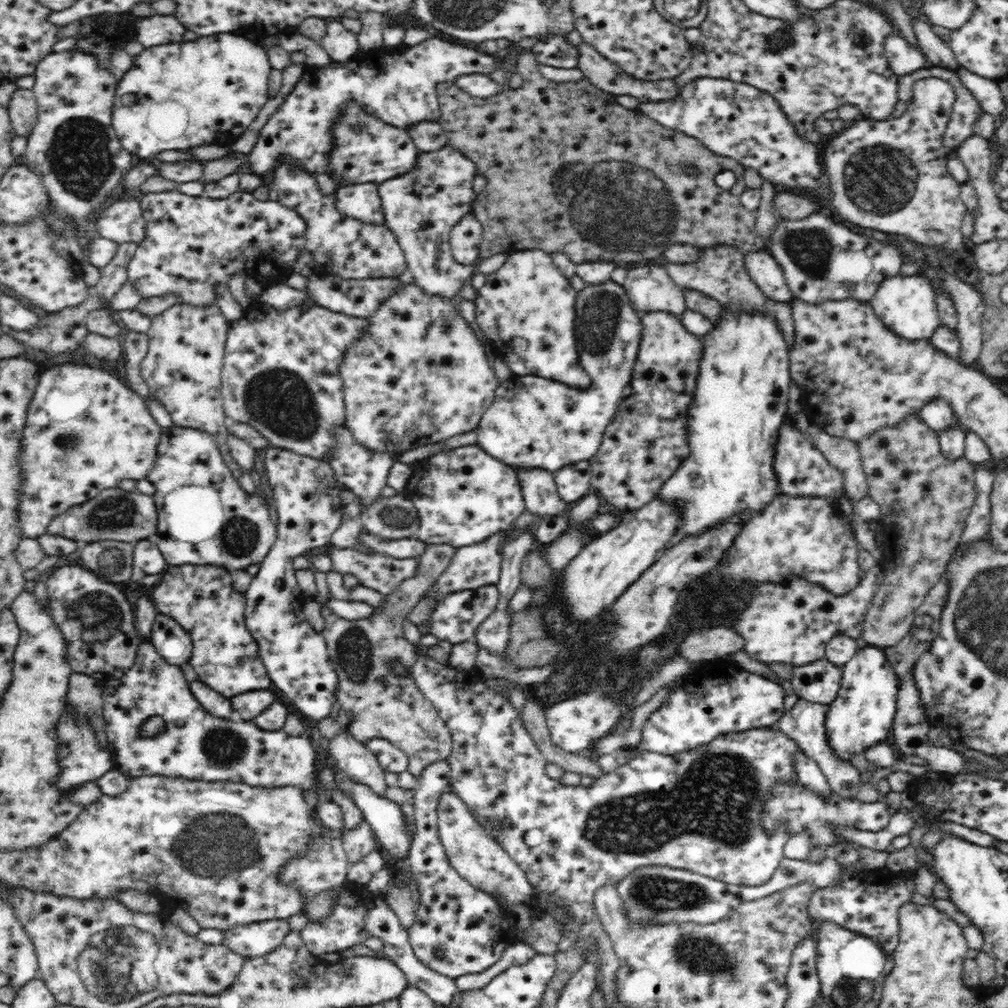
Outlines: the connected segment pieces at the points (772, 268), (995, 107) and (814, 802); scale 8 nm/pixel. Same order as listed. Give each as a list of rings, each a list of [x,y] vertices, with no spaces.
[[[762,250],[752,254],[744,253],[744,267],[750,279],[762,289],[767,297],[782,302],[794,300],[792,291],[786,283],[784,271],[770,252]]]
[[[959,67],[956,70],[960,81],[972,93],[976,101],[980,104],[982,111],[990,113],[994,118],[1002,119],[1005,112],[1005,100],[1001,94],[997,82],[988,78],[978,76],[970,70]]]
[[[796,782],[796,784],[776,784],[776,788],[772,788],[772,793],[774,793],[772,800],[768,800],[768,804],[764,804],[764,808],[766,808],[764,810],[765,828],[768,828],[768,832],[774,832],[776,824],[780,824],[780,820],[784,820],[789,824],[789,835],[808,830],[810,837],[812,837],[810,850],[816,844],[829,847],[846,841],[835,835],[838,826],[848,826],[855,830],[866,830],[867,832],[879,832],[888,827],[891,817],[895,814],[895,811],[883,800],[875,803],[862,803],[856,798],[842,798],[835,792],[832,792],[832,796],[828,800],[824,800],[800,782]]]

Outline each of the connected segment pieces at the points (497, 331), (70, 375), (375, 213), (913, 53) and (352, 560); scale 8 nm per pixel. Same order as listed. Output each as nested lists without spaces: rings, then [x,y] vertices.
[[[521,249],[520,252],[509,253],[505,263],[495,272],[488,274],[484,286],[477,290],[476,299],[474,300],[476,311],[476,323],[486,335],[488,341],[493,342],[495,345],[493,351],[495,356],[500,357],[506,364],[508,364],[513,374],[526,376],[536,375],[542,378],[555,380],[556,382],[566,383],[568,386],[574,388],[586,388],[590,384],[590,377],[588,373],[584,372],[584,367],[580,363],[579,350],[576,347],[576,342],[579,340],[576,330],[576,296],[577,291],[573,289],[571,282],[567,279],[557,268],[550,256],[543,249]]]
[[[77,363],[40,370],[26,411],[18,459],[21,489],[17,515],[23,536],[33,539],[42,536],[52,517],[85,503],[104,489],[118,487],[120,480],[146,479],[159,458],[162,432],[145,399],[116,374]]]
[[[362,183],[338,186],[335,190],[336,208],[344,217],[366,221],[366,223],[386,222],[382,201],[377,193],[377,183]]]
[[[898,33],[889,34],[884,39],[883,49],[890,70],[898,78],[930,66],[923,51],[916,46],[910,46]]]
[[[330,545],[328,552],[331,552],[333,558],[333,571],[344,575],[352,575],[358,578],[358,581],[365,588],[372,588],[380,592],[383,596],[391,594],[397,587],[407,579],[417,576],[420,568],[420,557],[393,558],[392,556],[383,556],[383,554],[364,554],[354,549],[336,549]]]

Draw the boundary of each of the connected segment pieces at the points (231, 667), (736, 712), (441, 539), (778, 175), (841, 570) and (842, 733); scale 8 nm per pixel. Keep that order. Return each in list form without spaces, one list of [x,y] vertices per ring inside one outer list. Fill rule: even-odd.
[[[184,564],[169,566],[162,574],[162,580],[152,592],[152,602],[156,611],[171,617],[181,628],[184,628],[192,639],[192,656],[190,663],[197,673],[197,681],[204,682],[214,692],[232,700],[238,694],[268,690],[270,680],[264,663],[259,659],[257,644],[246,627],[245,594],[237,592],[232,581],[232,570],[220,565]]]
[[[746,670],[732,672],[730,682],[724,686],[712,686],[712,692],[700,684],[686,688],[682,686],[678,698],[668,698],[668,704],[662,703],[644,724],[641,751],[674,755],[708,744],[726,733],[769,727],[784,714],[784,697],[782,686]]]
[[[460,445],[420,459],[413,465],[413,473],[401,494],[417,508],[419,527],[416,538],[429,545],[448,544],[458,548],[482,543],[496,532],[508,530],[512,522],[527,510],[516,469],[477,445]]]
[[[700,78],[684,86],[673,100],[640,103],[637,110],[665,128],[700,140],[717,155],[733,158],[746,169],[756,170],[766,182],[800,188],[821,198],[832,194],[822,150],[802,139],[774,97],[758,88],[728,80]]]
[[[782,493],[772,500],[772,508],[768,508],[760,520],[748,520],[748,528],[734,537],[728,556],[718,566],[717,573],[737,582],[752,580],[772,585],[789,577],[802,578],[820,585],[832,595],[843,596],[861,582],[858,560],[859,550],[852,526],[846,526],[836,518],[828,500],[816,496],[796,498]]]
[[[867,645],[860,648],[840,667],[842,680],[838,696],[826,706],[825,738],[835,756],[851,760],[852,756],[865,754],[868,748],[890,736],[897,711],[899,685],[896,673],[880,647]]]

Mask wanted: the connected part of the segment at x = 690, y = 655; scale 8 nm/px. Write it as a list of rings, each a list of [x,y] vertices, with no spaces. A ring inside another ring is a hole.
[[[719,624],[686,636],[680,653],[692,663],[711,663],[720,661],[728,654],[742,656],[745,648],[744,639],[736,629]]]

